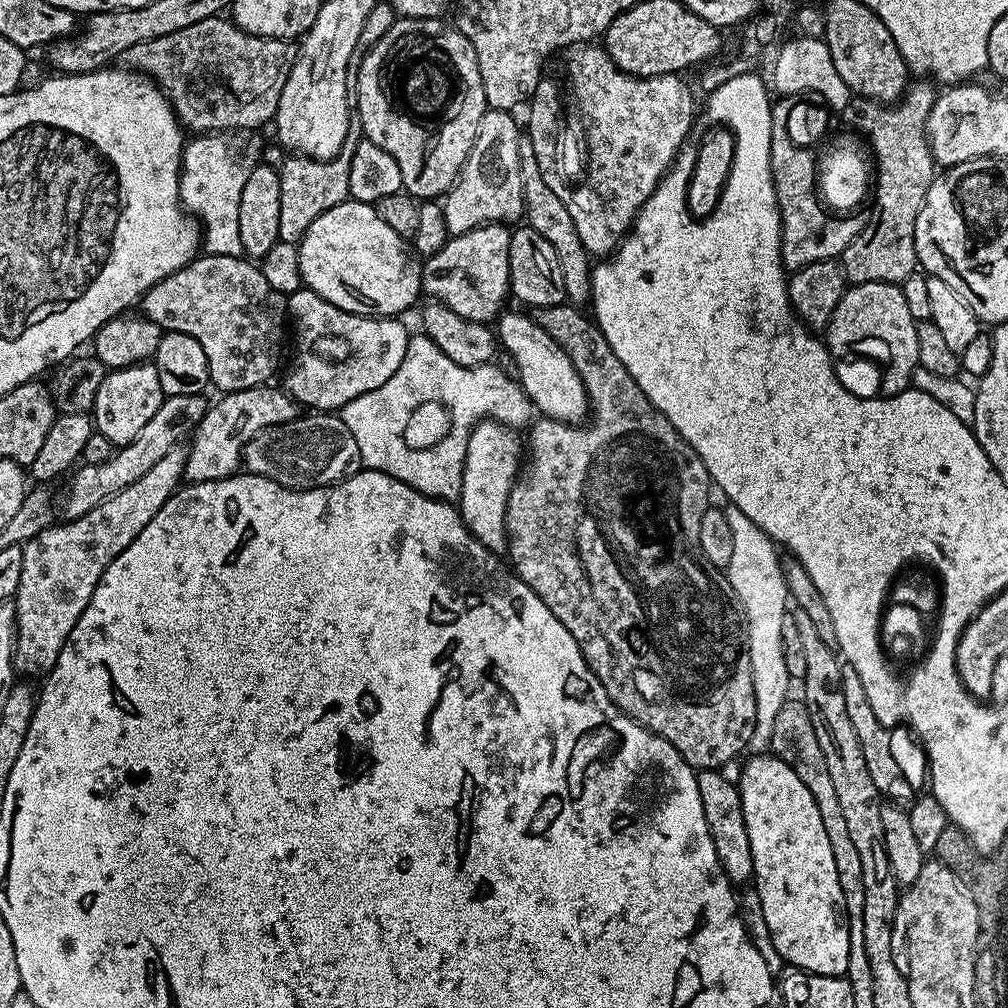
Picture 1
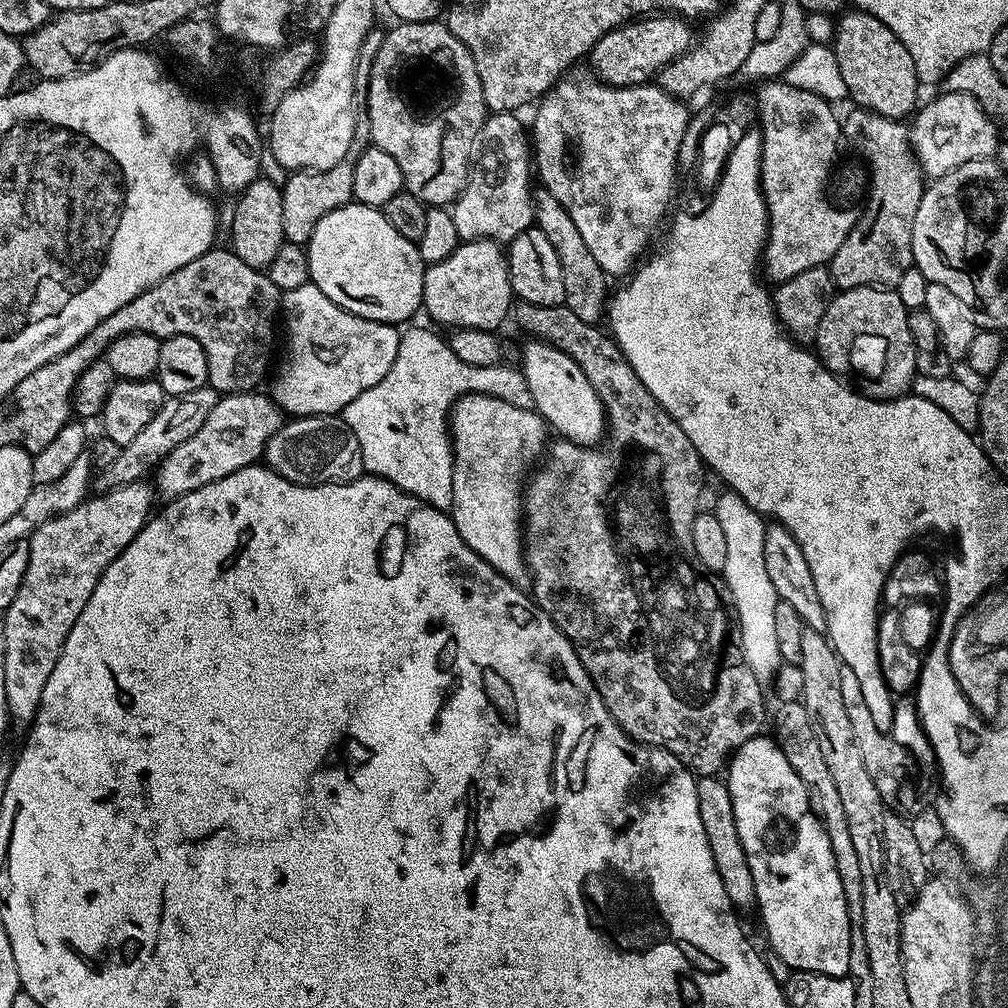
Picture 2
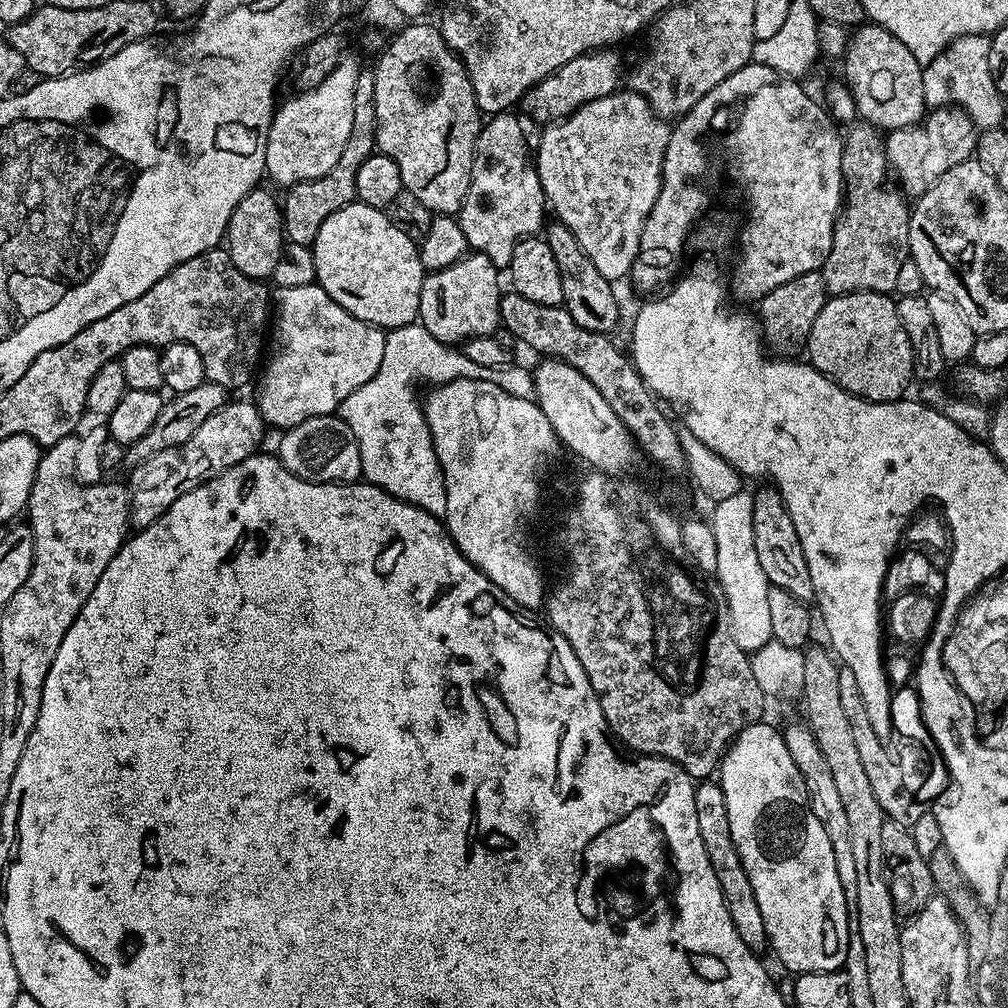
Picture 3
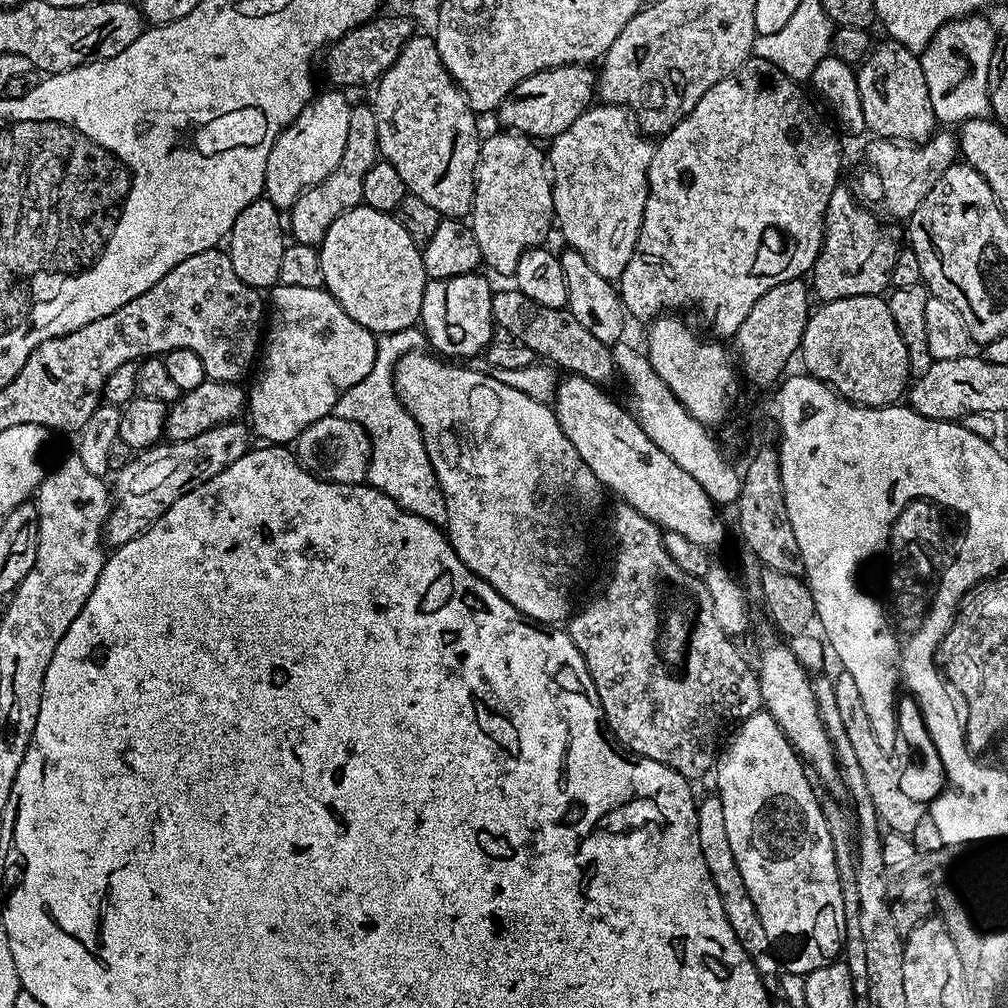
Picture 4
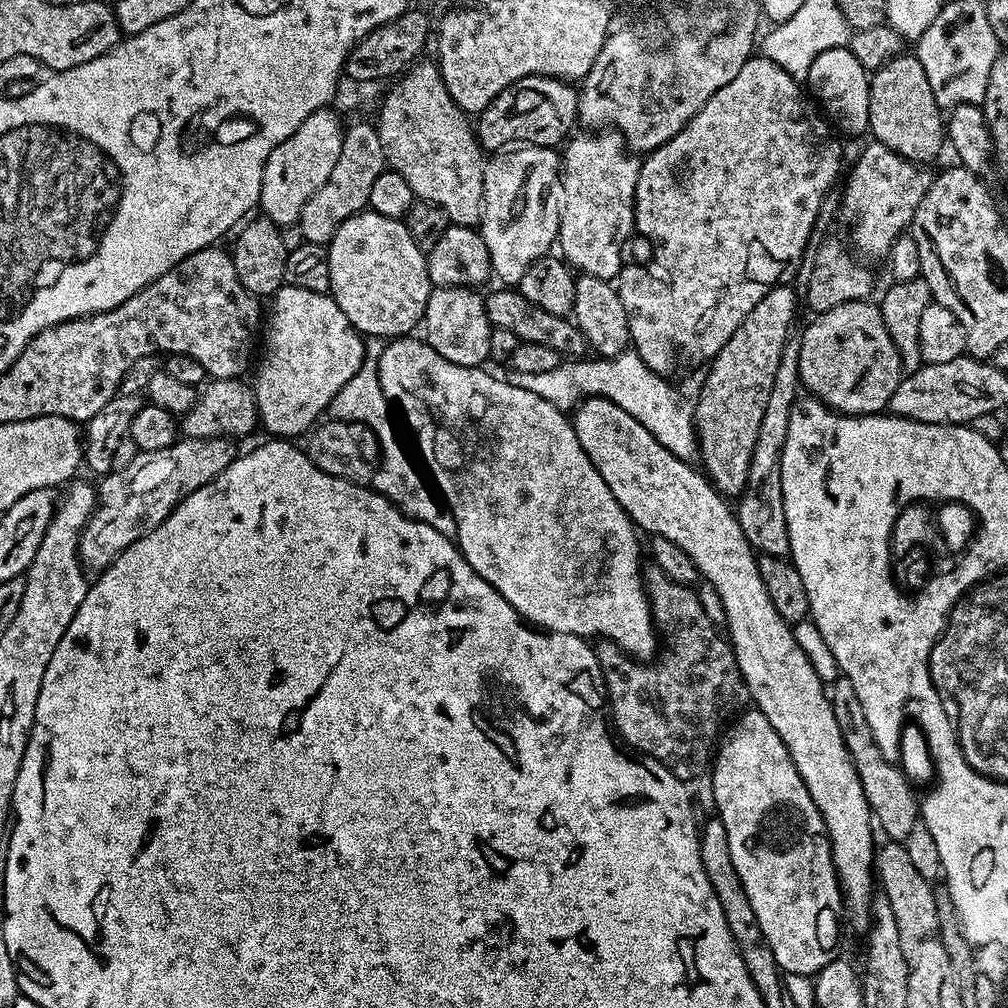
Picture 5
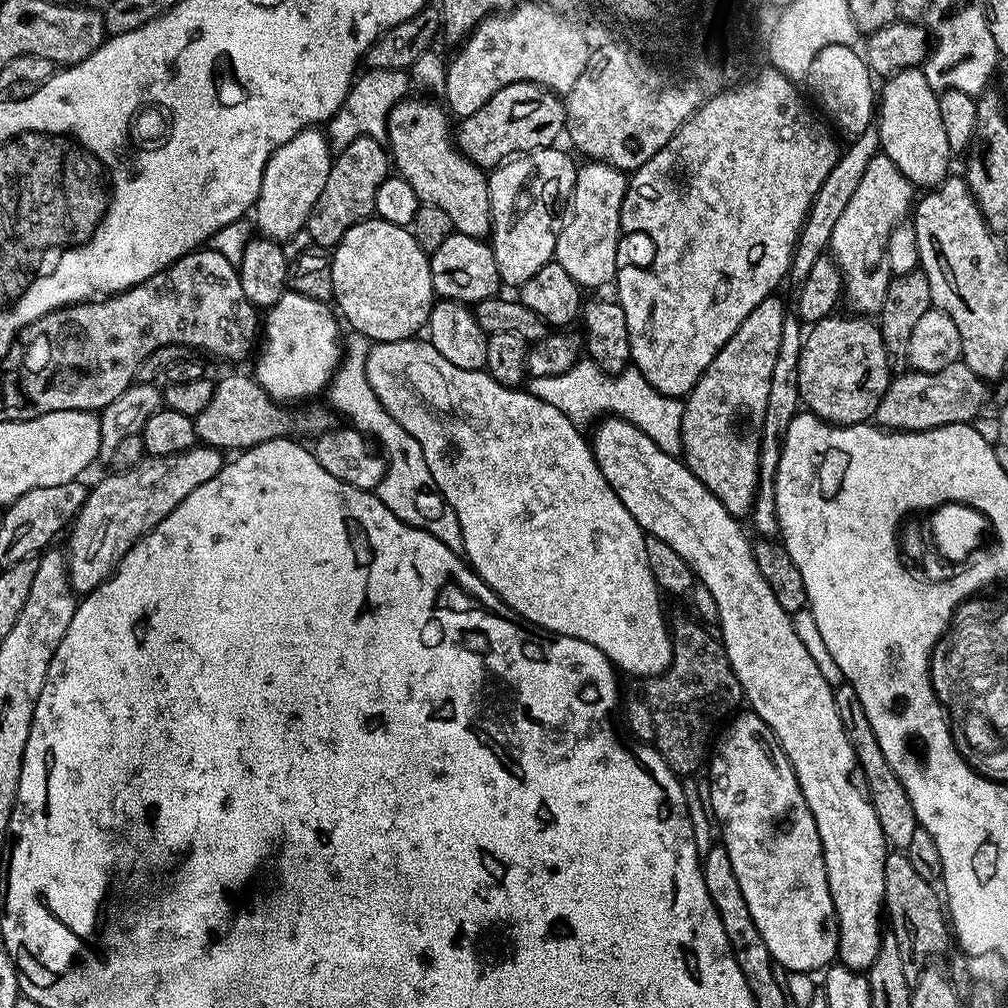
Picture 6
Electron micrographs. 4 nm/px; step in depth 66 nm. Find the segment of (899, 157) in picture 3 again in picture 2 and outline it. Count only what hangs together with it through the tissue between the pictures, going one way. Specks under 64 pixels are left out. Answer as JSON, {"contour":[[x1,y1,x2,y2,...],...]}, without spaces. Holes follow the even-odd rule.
{"contour":[[945,90,940,94,940,104,928,104,925,108,923,105,911,117,908,130,912,152,920,163,920,171,928,178,950,174,950,170,971,160,995,157,1002,143,1002,137,996,133,997,121,970,94]]}

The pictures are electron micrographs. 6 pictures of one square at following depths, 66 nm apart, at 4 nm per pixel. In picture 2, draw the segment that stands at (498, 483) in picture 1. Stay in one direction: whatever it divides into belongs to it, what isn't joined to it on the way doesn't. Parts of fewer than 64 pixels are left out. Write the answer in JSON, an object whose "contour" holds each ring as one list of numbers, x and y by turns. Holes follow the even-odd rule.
{"contour":[[483,392,461,396,450,409,454,474,452,521,466,546,494,566,498,574,513,582,523,581,523,576,524,579,526,576,522,493,530,473,545,455,544,432,546,425,539,412,532,408,519,408]]}

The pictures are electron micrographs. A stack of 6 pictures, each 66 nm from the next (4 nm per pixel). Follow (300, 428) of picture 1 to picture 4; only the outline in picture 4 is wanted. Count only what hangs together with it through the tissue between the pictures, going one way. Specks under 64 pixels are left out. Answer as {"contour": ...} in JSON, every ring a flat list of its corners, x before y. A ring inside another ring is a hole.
{"contour":[[329,414,302,430,302,434,294,441,294,455,298,463,319,480,328,480,332,484,362,484,368,479,368,457,372,455,372,442,368,438,368,431,358,422]]}

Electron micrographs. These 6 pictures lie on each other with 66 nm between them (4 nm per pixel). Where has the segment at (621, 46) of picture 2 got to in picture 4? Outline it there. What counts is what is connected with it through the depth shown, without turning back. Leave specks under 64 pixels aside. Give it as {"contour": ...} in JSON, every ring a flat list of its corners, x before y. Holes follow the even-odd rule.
{"contour":[[563,64,518,82,518,86,514,86,512,93,500,103,499,127,540,142,562,134,593,103,597,95,596,77,597,73,587,64]]}

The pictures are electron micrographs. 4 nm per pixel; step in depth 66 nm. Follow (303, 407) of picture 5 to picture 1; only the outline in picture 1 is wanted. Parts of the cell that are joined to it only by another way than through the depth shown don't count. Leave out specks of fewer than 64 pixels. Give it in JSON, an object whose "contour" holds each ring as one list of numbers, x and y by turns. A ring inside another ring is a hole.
{"contour":[[306,287,291,292,289,317,296,320,296,357,292,369,282,381,283,387,297,405,320,414,332,414,354,398,370,390,378,390,382,382,390,382,394,370,406,358,409,329,400,328,396,318,359,316,326,302]]}

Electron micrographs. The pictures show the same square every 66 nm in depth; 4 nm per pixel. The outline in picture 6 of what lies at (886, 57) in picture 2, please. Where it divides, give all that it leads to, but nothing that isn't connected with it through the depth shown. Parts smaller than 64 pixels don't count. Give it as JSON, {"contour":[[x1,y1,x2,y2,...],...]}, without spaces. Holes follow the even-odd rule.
{"contour":[[919,67,904,68,900,72,894,72,883,81,884,89,878,92,878,119,874,128,880,132,880,152,906,178,913,186,920,190,931,190,937,184,948,179,954,153,950,142,946,140,946,126,942,126,942,110,940,109,940,98,938,92,931,88,926,80,926,74]]}

